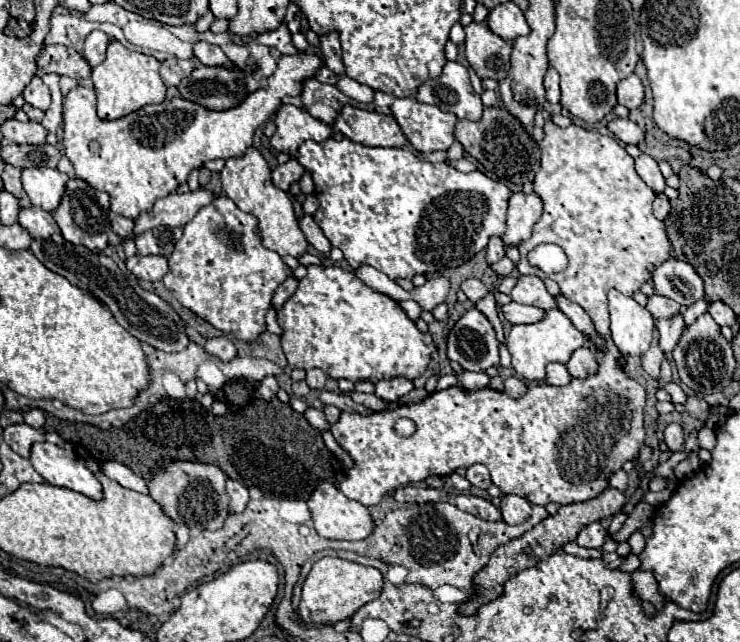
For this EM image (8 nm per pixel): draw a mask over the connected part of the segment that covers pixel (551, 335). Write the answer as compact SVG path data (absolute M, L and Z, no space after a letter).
M548 310L546 318L536 324L512 326L506 346L512 354L512 368L524 380L542 382L546 376L546 364L550 362L568 362L572 352L584 346L584 336L572 326L572 322L560 310Z

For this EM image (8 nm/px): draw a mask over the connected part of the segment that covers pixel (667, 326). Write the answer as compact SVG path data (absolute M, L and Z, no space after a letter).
M678 314L676 318L668 318L668 320L656 322L656 328L660 332L660 348L662 348L662 352L670 354L676 348L678 340L680 340L680 336L684 332L682 314Z

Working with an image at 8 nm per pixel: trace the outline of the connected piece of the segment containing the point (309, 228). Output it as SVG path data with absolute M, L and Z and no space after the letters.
M304 214L304 218L300 220L300 228L302 228L302 232L304 232L306 240L308 240L308 242L318 250L318 252L328 254L328 252L332 250L332 246L330 246L330 242L328 242L328 238L322 234L320 226L314 222L314 218L312 218L312 216Z

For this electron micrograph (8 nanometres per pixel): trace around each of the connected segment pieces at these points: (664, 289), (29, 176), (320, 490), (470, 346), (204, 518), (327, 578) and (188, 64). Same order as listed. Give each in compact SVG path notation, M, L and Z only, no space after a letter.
M676 258L666 260L660 264L654 274L654 288L656 294L662 294L680 306L692 306L700 298L704 298L704 286L700 276L688 262L680 262Z
M28 168L22 170L22 186L30 202L46 212L54 212L64 196L68 176L52 168Z
M320 482L320 486L312 492L312 496L308 500L308 506L310 506L310 512L312 512L316 532L322 538L328 538L328 540L364 540L374 530L374 522L372 522L372 516L370 516L368 508L362 506L360 502L348 500L330 482Z
M470 308L448 334L448 358L464 370L486 372L498 364L498 340L486 316Z
M172 462L166 470L154 470L152 480L148 480L148 488L150 496L176 524L186 524L188 528L218 530L228 516L230 502L224 482L226 474L218 466L202 462Z
M322 558L312 566L310 574L304 580L302 598L296 610L298 624L300 620L308 626L334 624L340 620L348 620L358 608L362 608L364 604L380 596L382 584L384 584L384 578L376 568L362 566L350 560L340 560L340 558Z
M168 56L160 66L160 78L166 86L178 86L196 66L196 60L180 60L176 56Z

